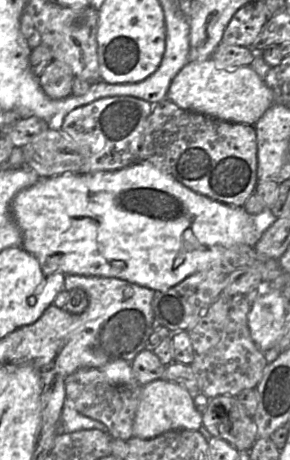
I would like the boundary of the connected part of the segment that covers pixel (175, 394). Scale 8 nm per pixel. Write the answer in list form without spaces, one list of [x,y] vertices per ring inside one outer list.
[[[157,379],[142,387],[133,425],[133,437],[151,439],[173,430],[199,430],[201,425],[202,414],[194,406],[194,396],[183,386]]]

